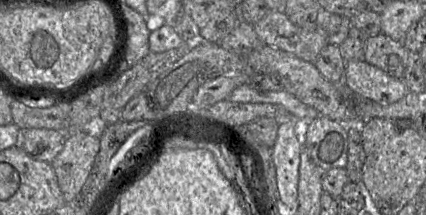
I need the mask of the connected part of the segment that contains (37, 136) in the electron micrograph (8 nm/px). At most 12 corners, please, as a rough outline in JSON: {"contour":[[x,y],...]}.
{"contour":[[47,128],[19,129],[18,146],[51,163],[66,134]]}

